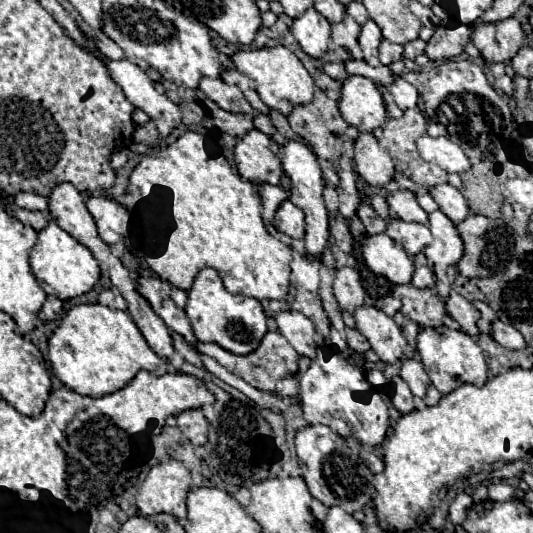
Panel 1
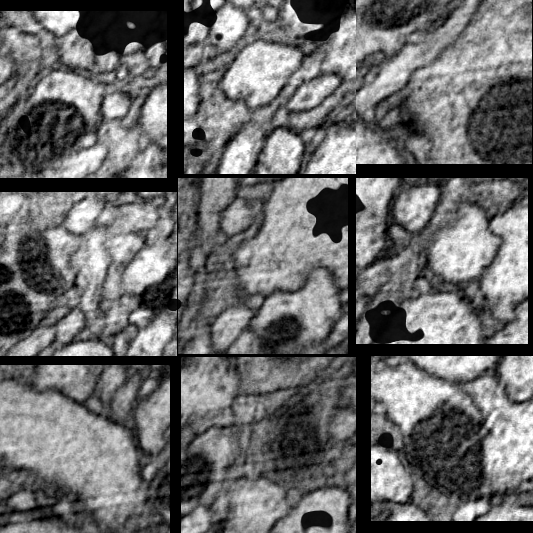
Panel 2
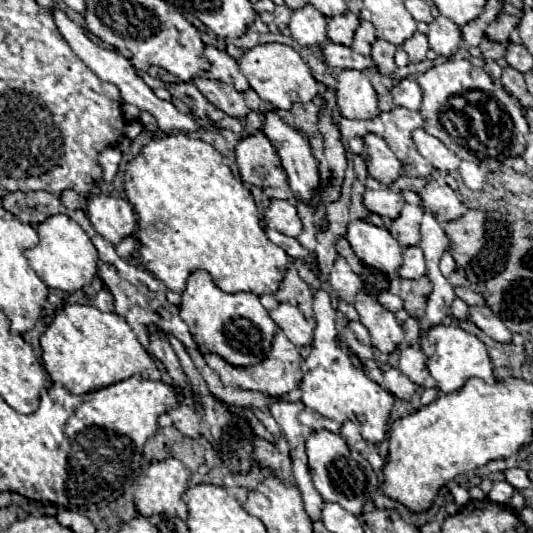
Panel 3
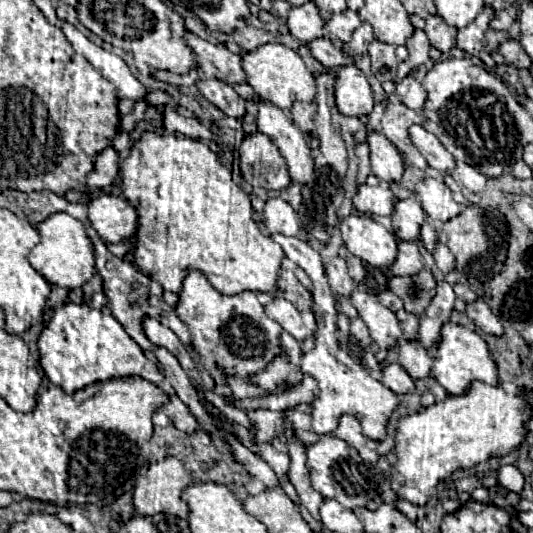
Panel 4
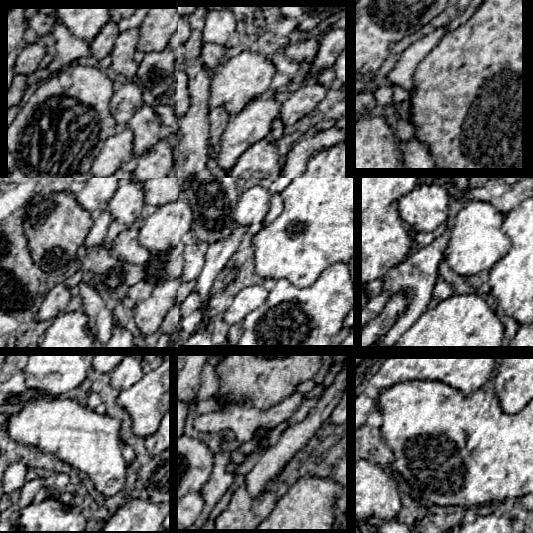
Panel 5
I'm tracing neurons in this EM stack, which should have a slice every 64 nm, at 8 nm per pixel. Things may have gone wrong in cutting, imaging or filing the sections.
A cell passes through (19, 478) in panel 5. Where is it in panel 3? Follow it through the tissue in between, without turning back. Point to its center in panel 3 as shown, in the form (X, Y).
(516, 477)

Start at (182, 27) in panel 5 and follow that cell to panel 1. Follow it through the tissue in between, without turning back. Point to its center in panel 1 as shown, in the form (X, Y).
(345, 34)

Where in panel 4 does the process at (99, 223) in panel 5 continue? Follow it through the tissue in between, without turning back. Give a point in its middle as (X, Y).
(441, 253)

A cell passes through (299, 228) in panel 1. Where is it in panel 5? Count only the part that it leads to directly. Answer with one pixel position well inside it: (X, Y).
(253, 205)

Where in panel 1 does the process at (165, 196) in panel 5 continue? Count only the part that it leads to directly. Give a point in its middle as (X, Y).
(402, 203)

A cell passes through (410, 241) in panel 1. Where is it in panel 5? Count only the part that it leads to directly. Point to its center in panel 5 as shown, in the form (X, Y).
(127, 204)

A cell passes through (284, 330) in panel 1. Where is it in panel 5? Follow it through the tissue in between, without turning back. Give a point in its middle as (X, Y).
(250, 298)

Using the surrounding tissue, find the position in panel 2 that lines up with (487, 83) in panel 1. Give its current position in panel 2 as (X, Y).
(34, 94)

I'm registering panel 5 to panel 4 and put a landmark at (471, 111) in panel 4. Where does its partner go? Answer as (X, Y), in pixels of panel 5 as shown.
(69, 119)

